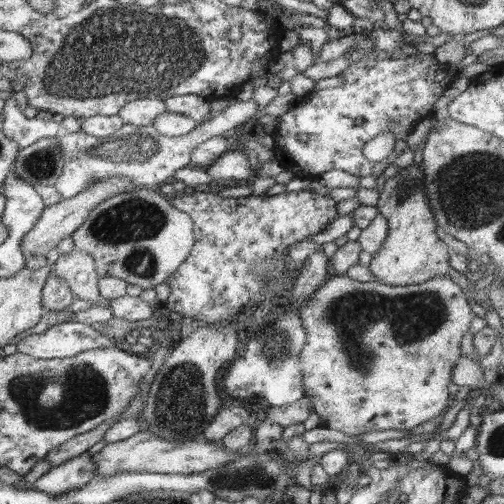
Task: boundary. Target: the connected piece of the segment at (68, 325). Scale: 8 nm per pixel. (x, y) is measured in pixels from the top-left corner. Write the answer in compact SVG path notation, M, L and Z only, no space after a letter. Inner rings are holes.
M64 321L44 333L32 333L14 343L20 354L44 360L76 356L92 349L112 348L116 344L92 325L75 321Z

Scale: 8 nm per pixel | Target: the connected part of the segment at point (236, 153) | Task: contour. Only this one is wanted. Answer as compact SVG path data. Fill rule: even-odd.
M236 146L220 156L212 166L206 167L205 170L214 182L220 182L220 180L240 181L255 176L250 167L246 152Z

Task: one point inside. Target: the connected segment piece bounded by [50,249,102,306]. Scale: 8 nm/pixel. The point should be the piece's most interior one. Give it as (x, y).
(77, 268)

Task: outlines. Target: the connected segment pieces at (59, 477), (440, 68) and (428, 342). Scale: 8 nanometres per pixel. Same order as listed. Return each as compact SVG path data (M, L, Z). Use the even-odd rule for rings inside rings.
M88 452L52 467L34 482L36 491L46 492L52 497L80 489L95 478L95 466Z
M373 29L368 37L374 43L374 50L368 56L362 56L354 48L350 54L350 66L342 70L338 77L342 79L342 86L337 88L324 88L324 90L312 92L308 96L300 98L292 109L280 117L280 125L271 133L273 137L275 160L287 171L292 171L298 177L316 179L324 172L330 170L342 170L356 176L382 175L387 163L374 163L364 157L362 148L369 140L383 132L393 132L397 136L396 147L389 161L400 157L406 150L407 136L413 132L416 124L425 117L430 117L435 101L454 82L452 74L448 72L449 66L438 63L433 55L423 54L416 49L415 44L402 38L396 29ZM362 118L362 124L356 124L356 120ZM298 134L308 135L308 141L298 141Z
M348 275L330 276L316 293L300 305L299 315L306 331L306 342L299 354L301 373L305 396L310 399L314 411L320 417L320 426L343 432L348 436L362 435L371 430L405 430L410 431L428 420L444 414L453 401L448 393L448 386L452 382L453 368L461 357L460 341L462 336L469 331L470 322L475 314L465 299L465 294L460 285L448 275L438 275L422 284L406 286L388 286L378 281L359 282L350 279Z

